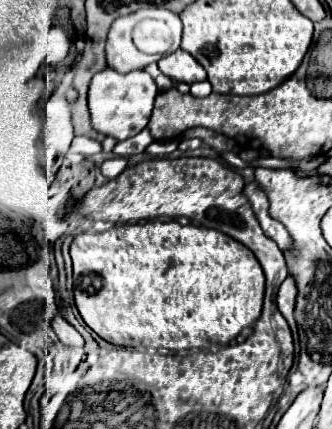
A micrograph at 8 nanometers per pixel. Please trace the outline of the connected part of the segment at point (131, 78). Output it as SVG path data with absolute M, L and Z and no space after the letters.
M105 66L103 72L97 72L93 76L88 90L87 100L93 128L117 140L135 136L147 126L157 92L159 90L155 86L155 80L145 70L119 74L113 68Z

